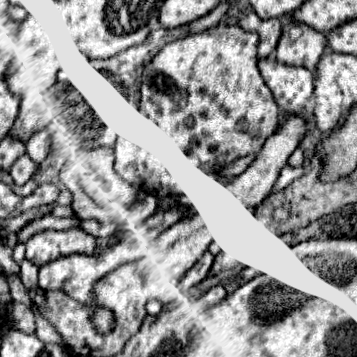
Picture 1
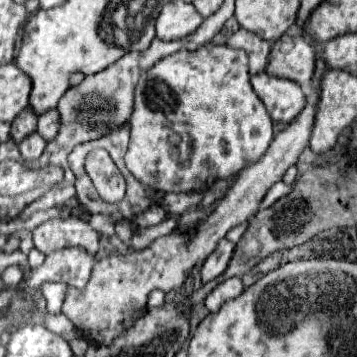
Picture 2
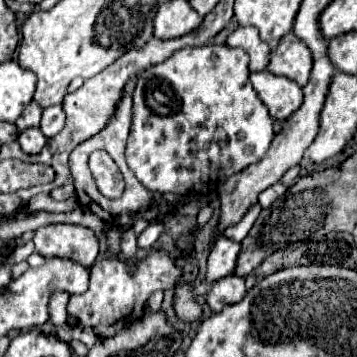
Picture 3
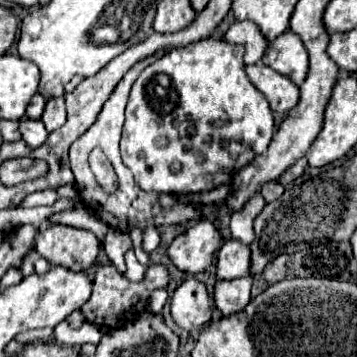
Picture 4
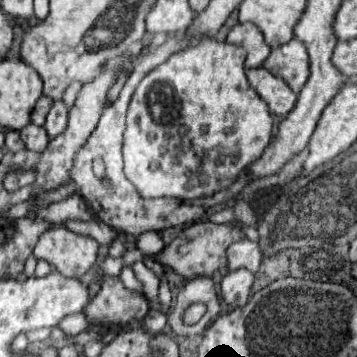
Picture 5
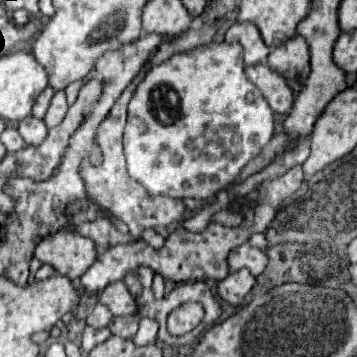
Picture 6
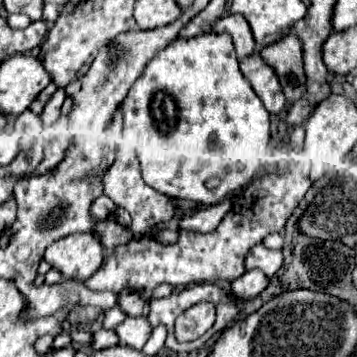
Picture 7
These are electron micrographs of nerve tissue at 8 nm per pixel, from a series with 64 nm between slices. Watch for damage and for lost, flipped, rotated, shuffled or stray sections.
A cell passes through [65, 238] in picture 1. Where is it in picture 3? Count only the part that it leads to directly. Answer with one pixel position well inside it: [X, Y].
[53, 242]

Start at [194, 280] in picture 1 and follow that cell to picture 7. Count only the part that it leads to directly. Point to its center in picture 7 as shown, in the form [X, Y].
[260, 257]

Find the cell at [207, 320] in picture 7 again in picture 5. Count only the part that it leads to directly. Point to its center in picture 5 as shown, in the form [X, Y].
[192, 315]

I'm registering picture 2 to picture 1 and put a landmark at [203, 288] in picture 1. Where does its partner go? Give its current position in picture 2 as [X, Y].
[218, 281]

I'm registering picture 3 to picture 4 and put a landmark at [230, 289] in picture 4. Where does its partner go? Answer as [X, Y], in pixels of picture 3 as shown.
[226, 286]

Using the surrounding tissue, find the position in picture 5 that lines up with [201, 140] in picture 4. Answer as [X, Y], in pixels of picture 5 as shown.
[202, 150]

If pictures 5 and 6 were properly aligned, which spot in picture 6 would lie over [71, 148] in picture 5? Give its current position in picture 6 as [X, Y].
[70, 144]

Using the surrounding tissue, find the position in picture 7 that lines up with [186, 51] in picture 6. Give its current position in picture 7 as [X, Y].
[180, 45]

